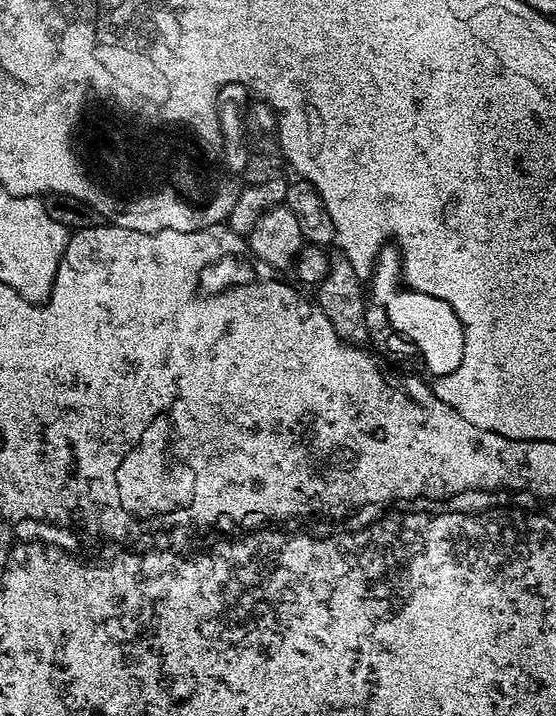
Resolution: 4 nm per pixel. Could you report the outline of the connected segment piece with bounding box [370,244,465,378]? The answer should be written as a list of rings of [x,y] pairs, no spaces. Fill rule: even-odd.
[[[387,244],[376,256],[370,277],[370,296],[373,303],[382,306],[389,315],[390,324],[419,350],[421,363],[425,364],[431,377],[452,374],[461,365],[465,353],[465,332],[461,320],[449,303],[403,286],[403,264],[400,251]]]

